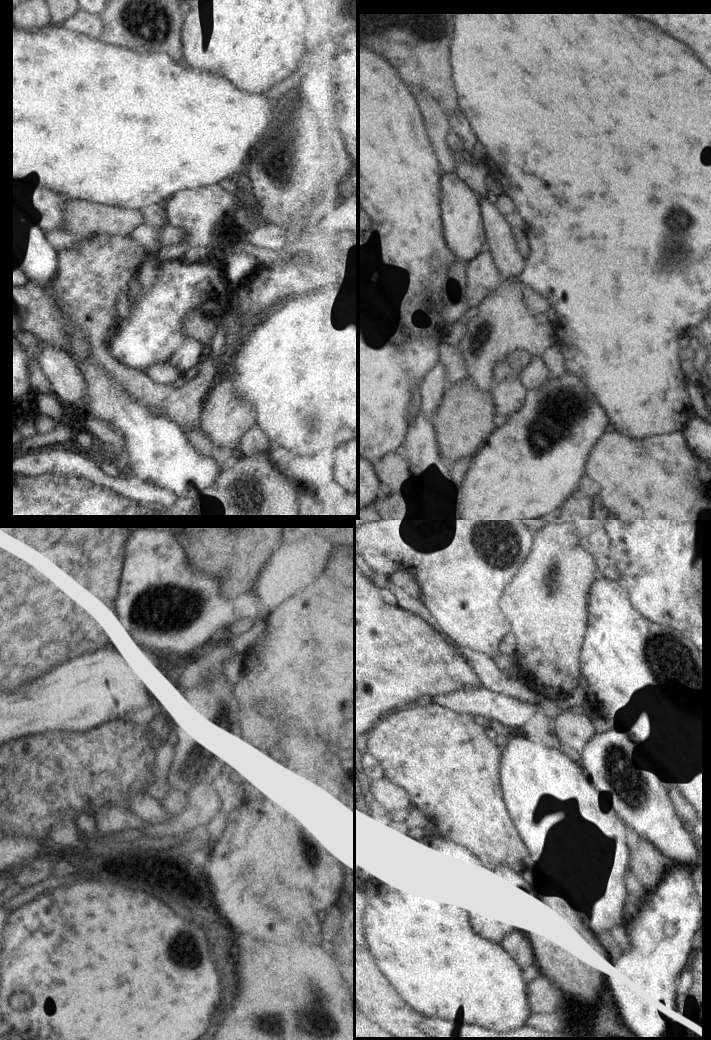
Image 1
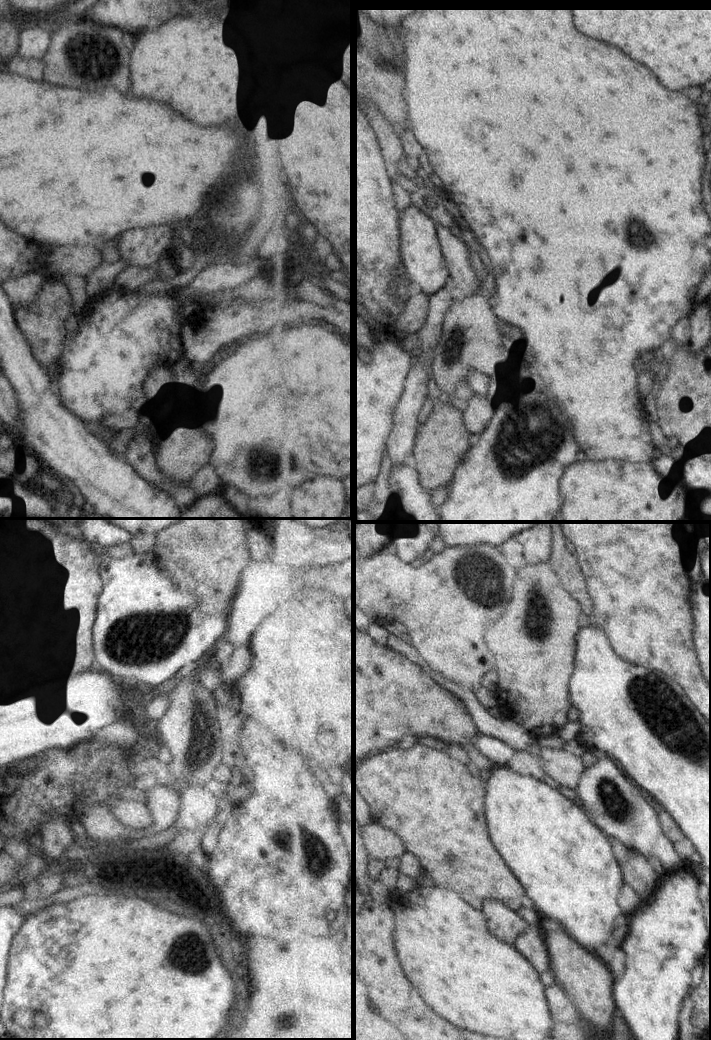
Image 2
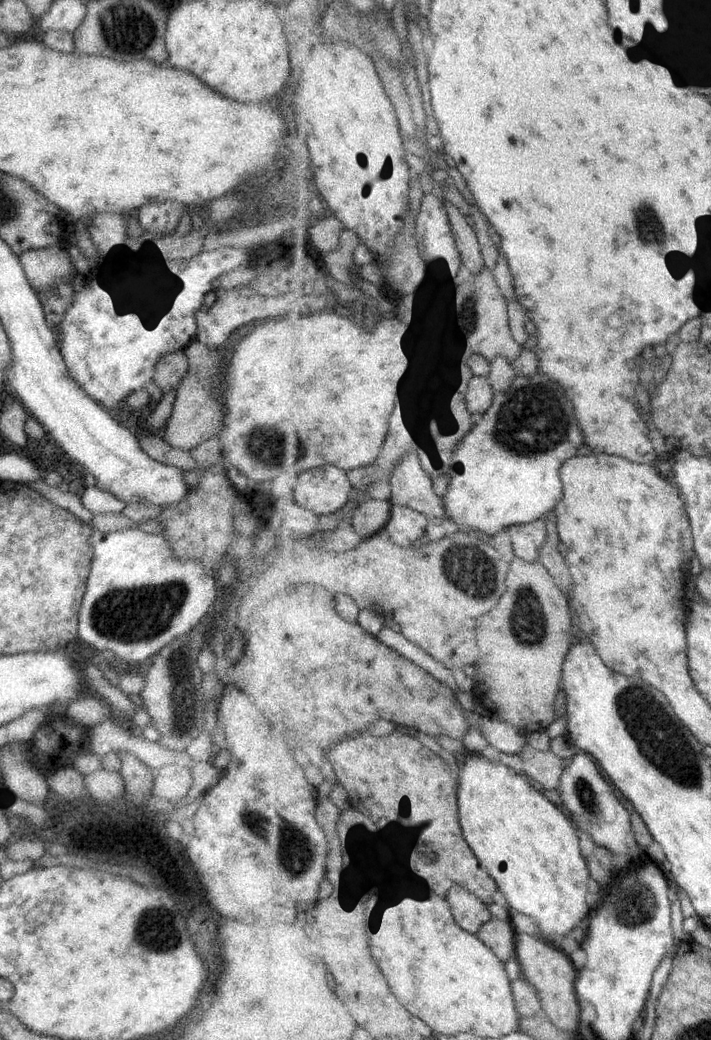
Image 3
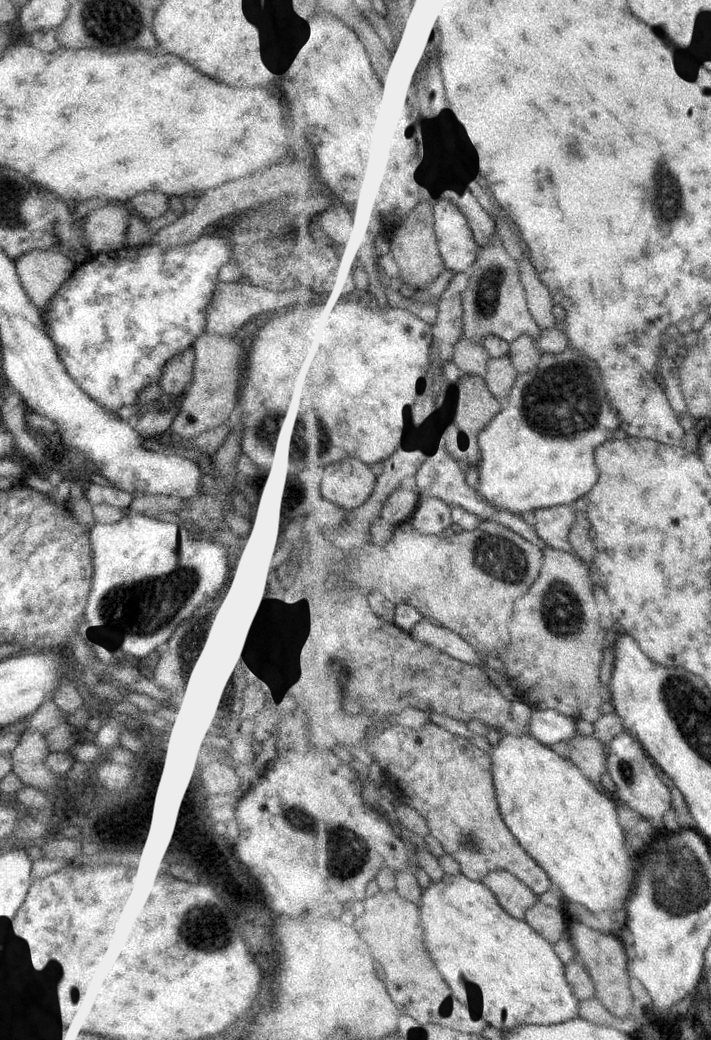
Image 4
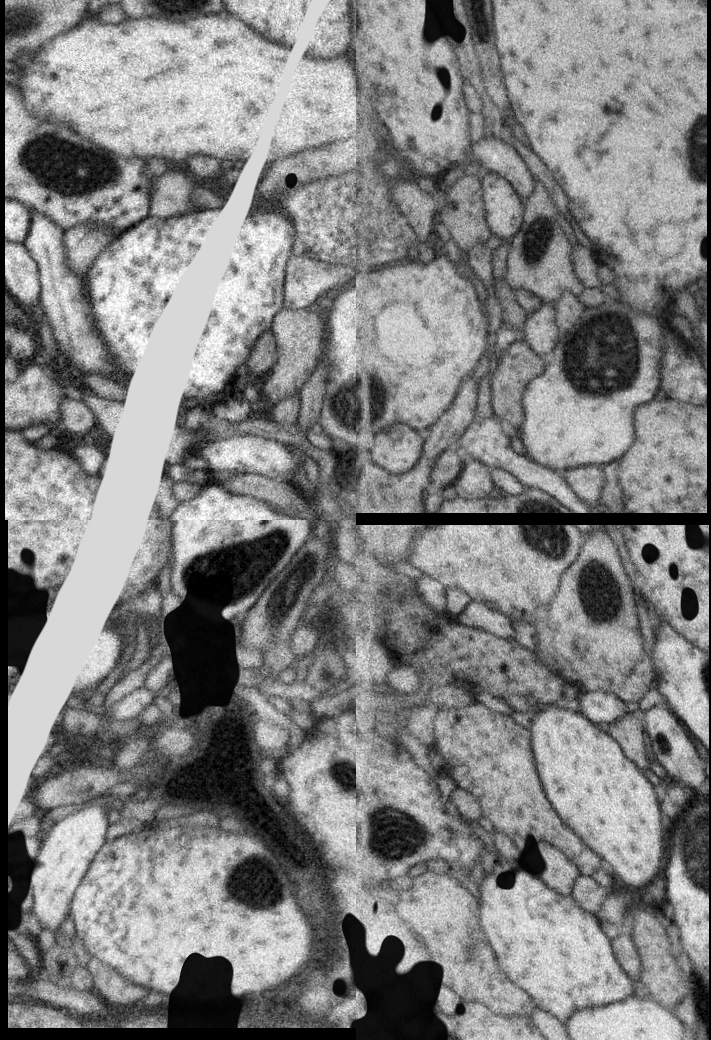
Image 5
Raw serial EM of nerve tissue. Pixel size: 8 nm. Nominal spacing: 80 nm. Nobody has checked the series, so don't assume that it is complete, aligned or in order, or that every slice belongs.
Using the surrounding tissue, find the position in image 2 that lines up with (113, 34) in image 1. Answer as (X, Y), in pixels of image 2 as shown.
(61, 76)

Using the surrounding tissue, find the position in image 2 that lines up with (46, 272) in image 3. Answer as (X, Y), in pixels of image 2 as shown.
(29, 304)

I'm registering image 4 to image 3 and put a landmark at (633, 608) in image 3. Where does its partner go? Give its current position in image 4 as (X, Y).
(670, 590)

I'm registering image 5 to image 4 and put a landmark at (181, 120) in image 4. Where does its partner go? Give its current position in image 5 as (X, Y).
(246, 91)

